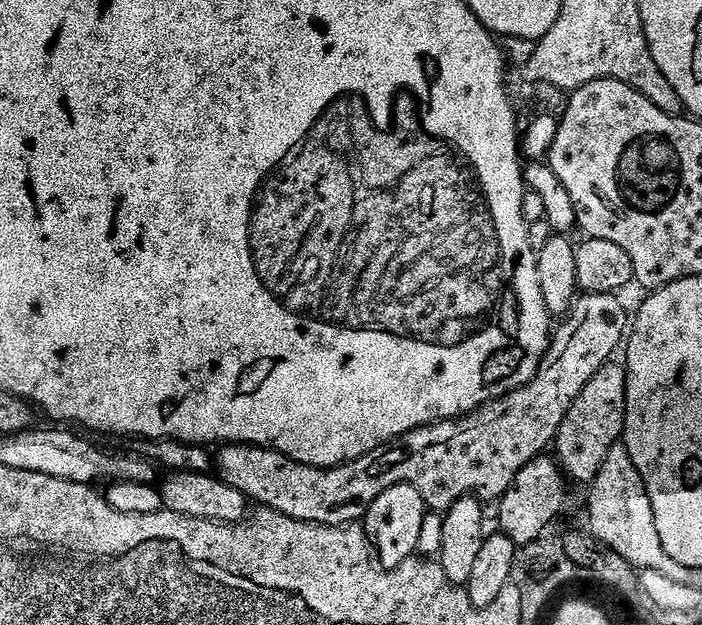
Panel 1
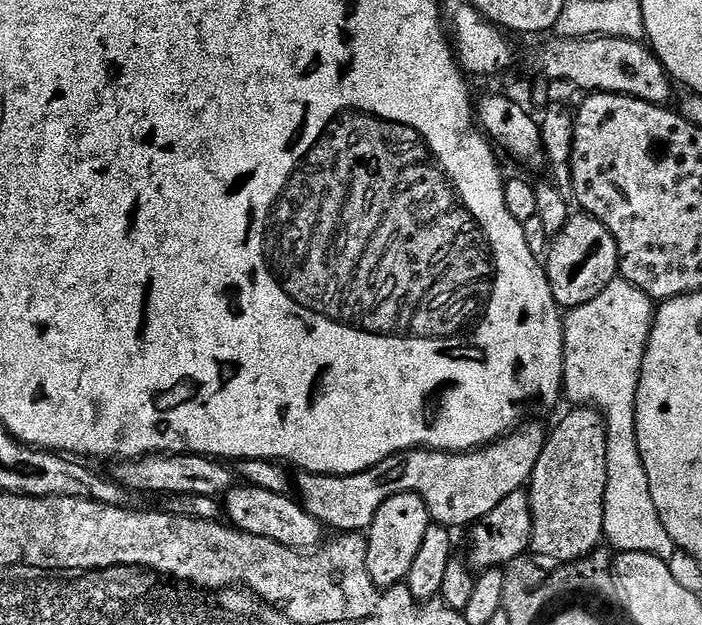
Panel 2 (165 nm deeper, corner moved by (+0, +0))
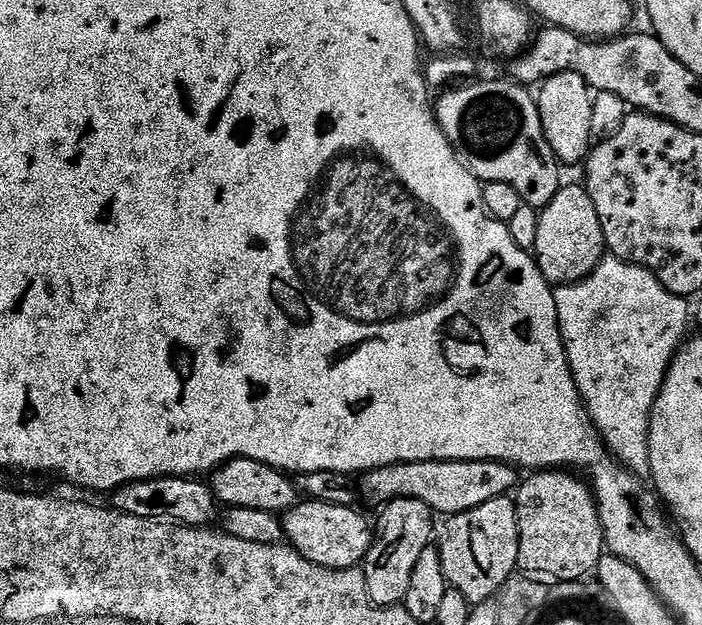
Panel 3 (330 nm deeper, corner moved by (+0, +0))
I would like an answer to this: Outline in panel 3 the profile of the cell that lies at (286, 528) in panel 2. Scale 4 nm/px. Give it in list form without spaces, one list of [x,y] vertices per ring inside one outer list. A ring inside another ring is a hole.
[[[307,498],[301,499],[291,510],[283,513],[284,540],[302,558],[323,568],[354,568],[370,550],[373,525],[355,507],[330,506]]]

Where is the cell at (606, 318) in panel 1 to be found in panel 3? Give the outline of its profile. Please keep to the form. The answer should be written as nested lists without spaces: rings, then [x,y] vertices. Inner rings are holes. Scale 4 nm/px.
[[[405,460],[402,464],[387,464],[372,468],[358,480],[358,496],[368,504],[383,506],[391,500],[414,498],[426,502],[433,513],[441,517],[457,516],[482,502],[509,495],[517,487],[517,469],[511,464],[494,460]]]

